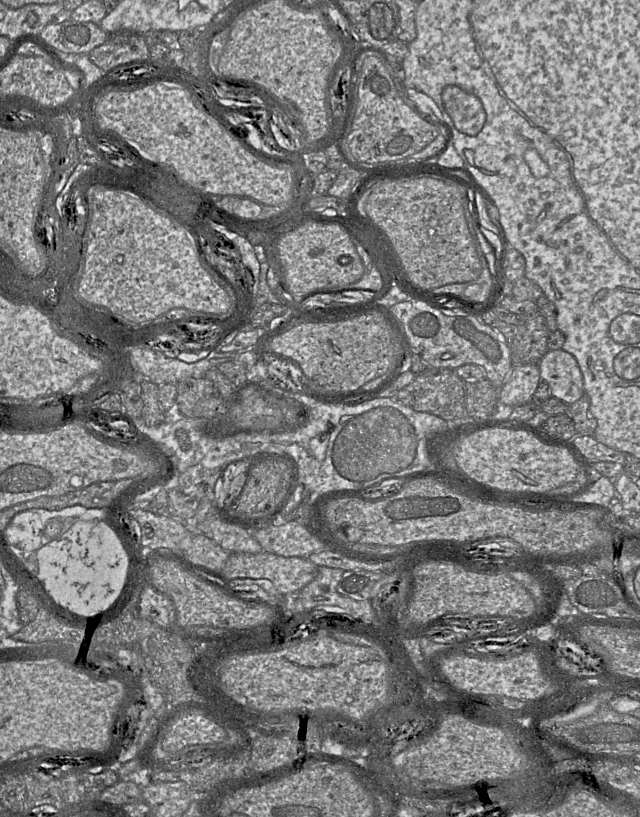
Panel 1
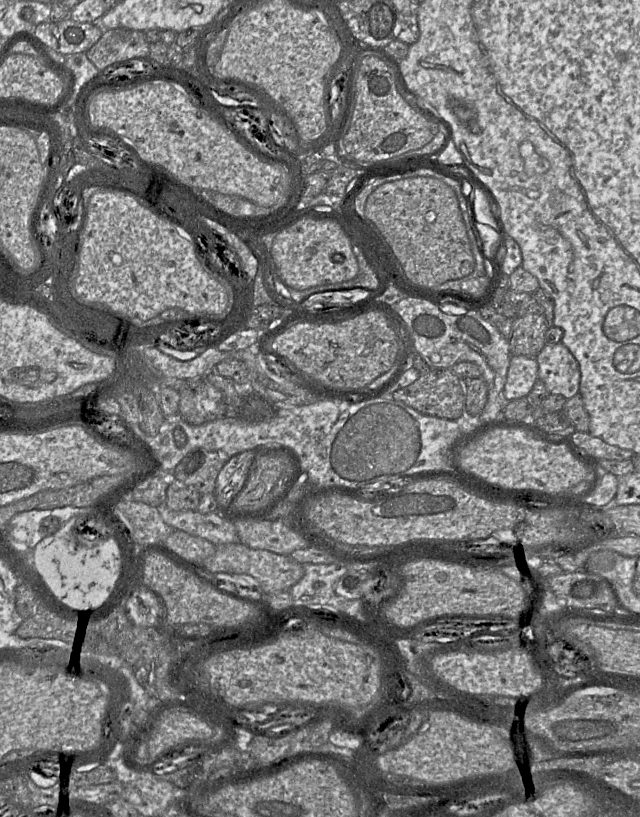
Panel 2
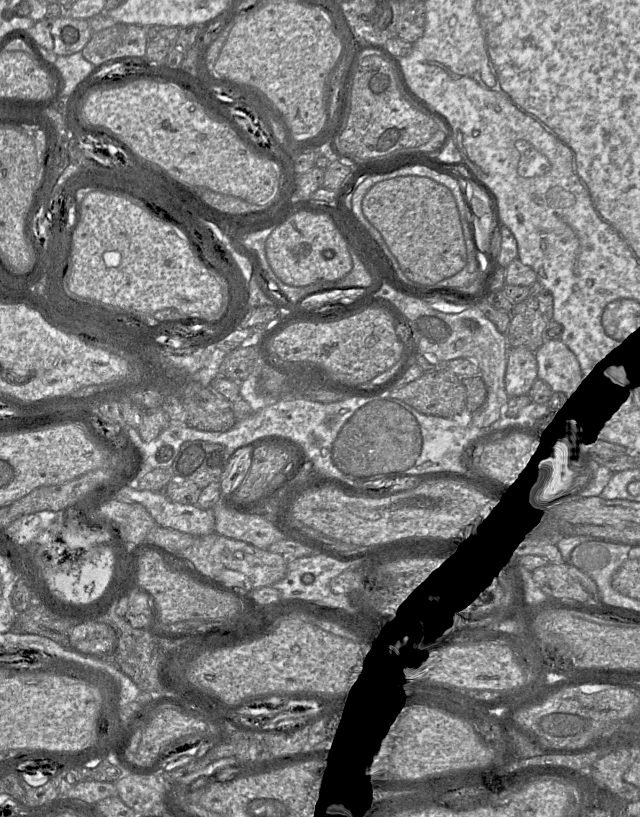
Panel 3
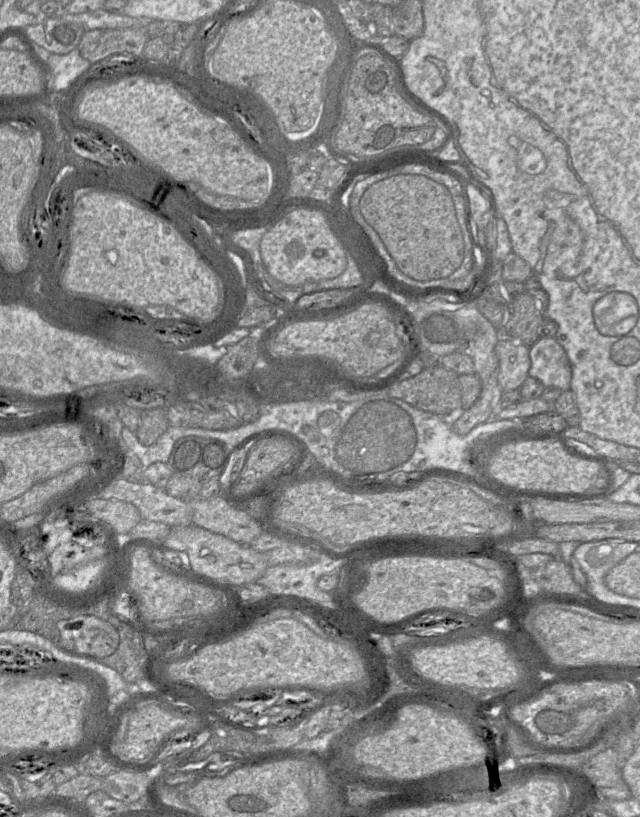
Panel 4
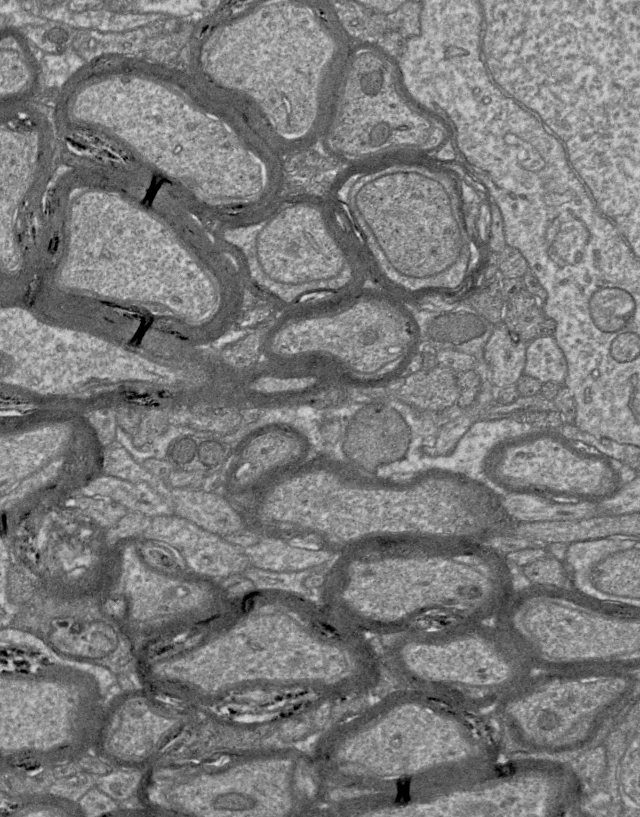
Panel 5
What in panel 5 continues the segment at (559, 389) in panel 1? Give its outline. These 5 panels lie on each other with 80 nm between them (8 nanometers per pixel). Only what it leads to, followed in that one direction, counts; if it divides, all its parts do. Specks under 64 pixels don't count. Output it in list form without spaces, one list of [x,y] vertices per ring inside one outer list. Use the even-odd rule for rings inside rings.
[[[537,337],[527,344],[524,374],[538,379],[542,384],[564,384],[567,361],[554,337]]]

